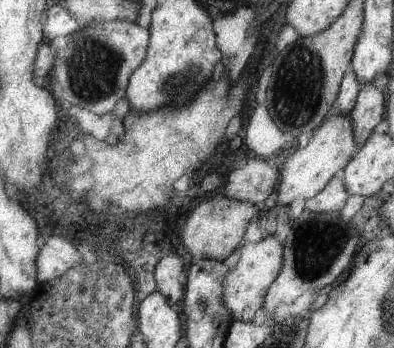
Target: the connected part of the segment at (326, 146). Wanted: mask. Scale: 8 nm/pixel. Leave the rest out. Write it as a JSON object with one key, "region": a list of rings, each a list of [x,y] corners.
{"region":[[[349,68],[341,84],[339,112],[334,112],[323,125],[320,125],[312,134],[308,146],[294,148],[290,151],[289,158],[280,167],[279,191],[277,191],[277,206],[290,205],[297,197],[306,199],[316,196],[323,188],[327,187],[335,178],[335,173],[347,167],[352,157],[359,151],[360,143],[356,139],[356,127],[353,125],[350,111],[354,108],[357,94],[361,89],[360,79]]]}

